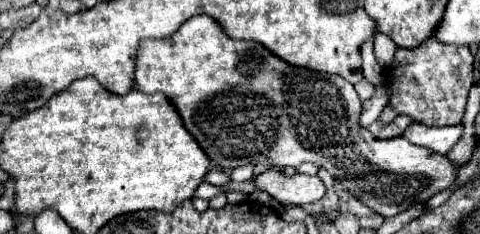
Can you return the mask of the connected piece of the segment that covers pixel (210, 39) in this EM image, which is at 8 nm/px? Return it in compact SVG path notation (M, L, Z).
M209 16L189 18L171 38L143 40L137 50L135 86L145 94L163 92L171 98L187 130L217 166L225 170L245 164L297 168L303 162L311 162L335 176L337 184L383 218L393 218L405 212L411 206L411 198L415 204L425 202L443 190L453 190L463 168L451 162L445 154L415 146L403 136L387 140L375 138L359 124L361 100L353 84L337 74L313 72L299 66L295 68L259 42L233 40Z

